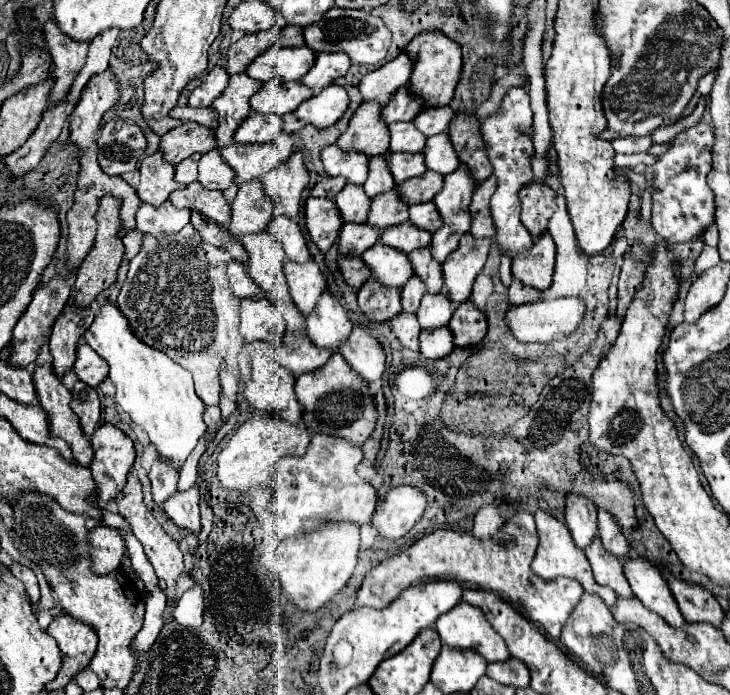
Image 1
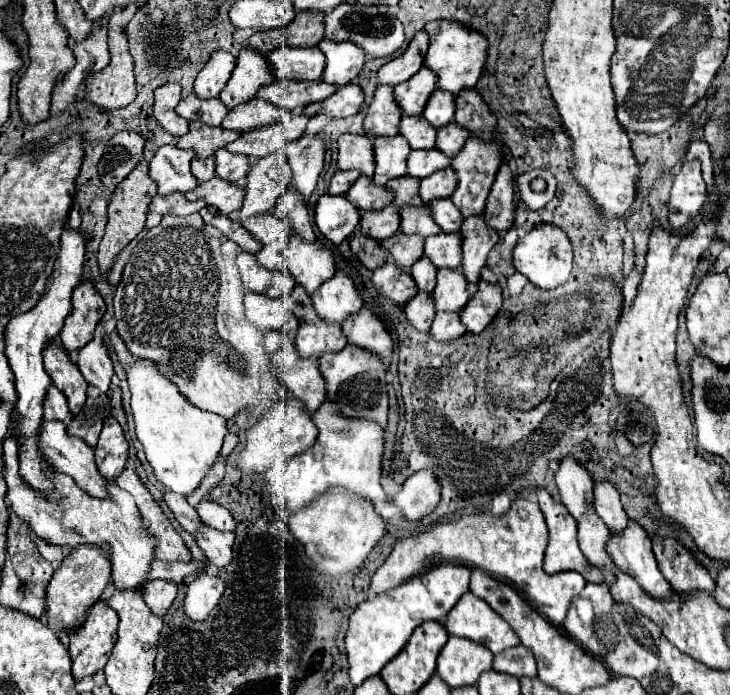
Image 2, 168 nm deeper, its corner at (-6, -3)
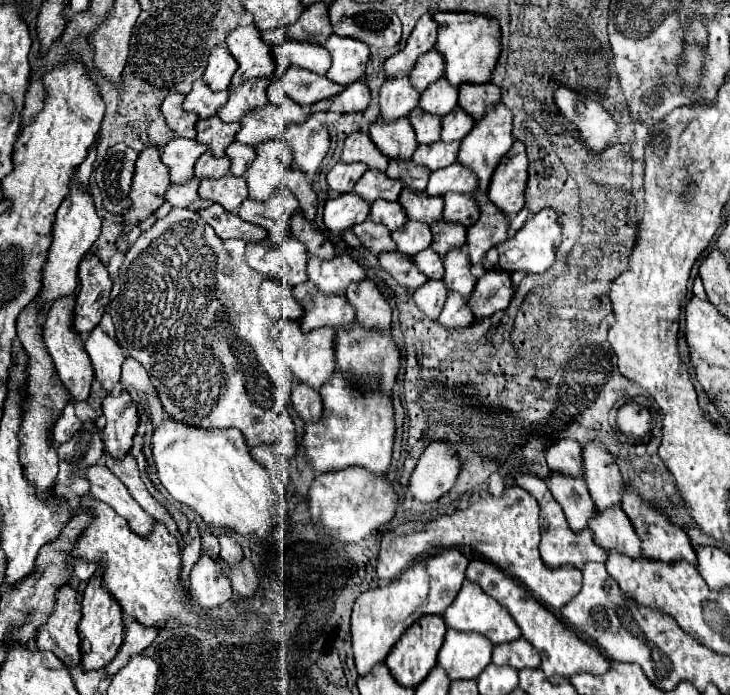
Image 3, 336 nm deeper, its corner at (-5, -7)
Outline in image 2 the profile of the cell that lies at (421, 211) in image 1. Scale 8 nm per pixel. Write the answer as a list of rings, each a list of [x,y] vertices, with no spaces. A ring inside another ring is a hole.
[[[434,199],[434,201],[430,201],[430,209],[432,209],[432,215],[434,215],[434,221],[442,227],[444,233],[460,231],[464,217],[454,207],[454,203],[450,199]]]

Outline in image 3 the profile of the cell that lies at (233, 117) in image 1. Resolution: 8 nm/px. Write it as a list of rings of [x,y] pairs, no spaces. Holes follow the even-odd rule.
[[[253,25],[233,29],[227,35],[227,45],[239,63],[239,69],[235,71],[227,91],[233,91],[233,87],[239,87],[249,79],[275,79],[275,61],[271,57],[271,51],[267,43],[261,41],[259,31]]]

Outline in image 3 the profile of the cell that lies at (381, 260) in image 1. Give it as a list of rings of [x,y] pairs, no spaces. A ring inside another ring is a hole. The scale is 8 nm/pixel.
[[[407,221],[405,227],[399,227],[391,235],[393,235],[393,241],[397,243],[397,251],[401,251],[407,257],[413,257],[419,251],[427,249],[431,245],[431,237],[433,237],[429,225],[417,223],[417,221]]]

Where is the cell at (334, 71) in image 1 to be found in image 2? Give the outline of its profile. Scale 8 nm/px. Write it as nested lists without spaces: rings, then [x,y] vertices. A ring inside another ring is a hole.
[[[322,39],[322,43],[318,47],[326,55],[326,71],[322,75],[322,79],[326,83],[346,85],[346,83],[354,81],[358,77],[360,69],[364,67],[366,53],[356,43],[350,43],[350,41],[336,43],[330,39]]]

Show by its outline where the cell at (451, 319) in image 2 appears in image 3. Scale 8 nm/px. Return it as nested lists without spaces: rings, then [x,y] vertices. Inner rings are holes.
[[[449,293],[445,307],[441,311],[439,323],[449,329],[465,329],[465,327],[471,327],[473,321],[475,321],[475,317],[469,311],[467,301],[461,299],[461,295],[457,295],[457,293]]]

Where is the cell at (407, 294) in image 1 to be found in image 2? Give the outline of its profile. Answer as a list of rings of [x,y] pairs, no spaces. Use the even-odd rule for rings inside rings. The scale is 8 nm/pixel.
[[[422,255],[410,269],[418,289],[422,289],[422,291],[432,291],[434,289],[434,285],[436,285],[436,271],[438,269],[434,267],[434,263],[430,263],[430,259],[426,259],[426,255]]]

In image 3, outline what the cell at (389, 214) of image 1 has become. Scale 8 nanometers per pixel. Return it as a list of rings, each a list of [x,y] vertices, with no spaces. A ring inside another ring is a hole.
[[[411,159],[405,161],[405,163],[403,161],[389,163],[389,167],[387,167],[385,173],[387,173],[389,179],[401,179],[405,187],[409,187],[409,189],[413,189],[417,193],[425,191],[427,181],[429,181],[429,175],[431,175],[425,167],[415,165]]]

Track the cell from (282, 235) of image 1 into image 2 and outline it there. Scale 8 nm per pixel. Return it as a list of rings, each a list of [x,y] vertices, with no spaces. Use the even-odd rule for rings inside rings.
[[[294,185],[286,187],[286,191],[280,195],[274,213],[276,213],[278,217],[290,215],[292,229],[294,229],[294,233],[302,235],[302,239],[306,239],[306,241],[314,241],[314,239],[316,239],[314,229],[312,229],[312,223],[310,223],[306,199],[294,191]]]

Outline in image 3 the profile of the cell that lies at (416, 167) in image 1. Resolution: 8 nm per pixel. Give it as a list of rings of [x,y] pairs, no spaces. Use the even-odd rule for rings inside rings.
[[[437,141],[433,145],[419,145],[417,151],[413,153],[413,161],[417,165],[427,167],[429,171],[437,171],[453,165],[457,161],[457,151],[459,151],[459,143]]]

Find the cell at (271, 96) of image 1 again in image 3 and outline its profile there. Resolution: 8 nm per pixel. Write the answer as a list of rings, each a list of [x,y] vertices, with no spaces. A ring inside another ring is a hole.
[[[289,67],[279,79],[279,87],[301,107],[309,107],[321,99],[335,97],[345,89],[337,83],[331,83],[327,77],[313,75],[311,71],[299,67]]]

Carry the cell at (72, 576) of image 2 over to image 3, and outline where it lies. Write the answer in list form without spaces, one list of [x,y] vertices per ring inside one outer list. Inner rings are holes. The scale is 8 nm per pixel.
[[[61,587],[61,591],[57,591],[57,603],[53,607],[53,615],[49,615],[45,627],[41,627],[41,631],[37,631],[37,649],[55,653],[67,667],[77,665],[81,661],[81,641],[79,641],[79,633],[77,633],[79,621],[81,621],[81,605],[77,601],[77,589]]]

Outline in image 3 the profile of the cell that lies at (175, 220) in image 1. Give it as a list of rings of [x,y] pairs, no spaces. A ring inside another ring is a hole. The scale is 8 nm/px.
[[[195,177],[185,185],[169,185],[169,189],[165,193],[165,201],[169,201],[173,207],[201,211],[203,207],[209,207],[211,203],[205,199],[199,199],[197,187],[199,187],[199,179],[195,179]]]

